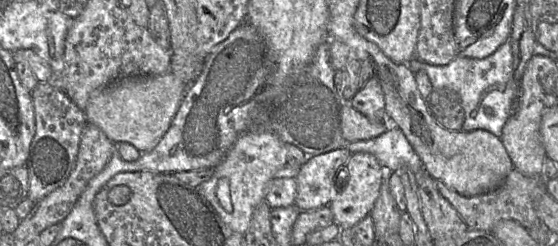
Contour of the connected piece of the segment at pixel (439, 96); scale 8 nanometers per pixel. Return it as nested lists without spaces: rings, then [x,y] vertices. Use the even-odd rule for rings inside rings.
[[[449,88],[433,90],[426,103],[429,113],[440,126],[451,131],[462,130],[464,110],[456,91]]]

